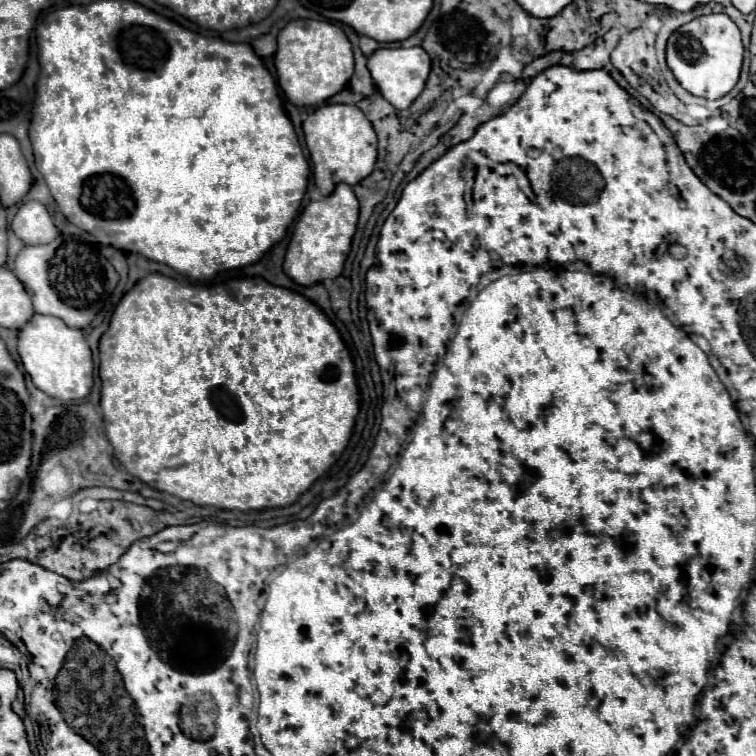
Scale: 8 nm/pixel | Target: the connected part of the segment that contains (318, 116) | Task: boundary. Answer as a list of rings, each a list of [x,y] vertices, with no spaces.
[[[324,104],[303,121],[303,133],[313,163],[315,185],[323,195],[331,195],[337,183],[355,185],[373,171],[377,161],[377,135],[357,105]]]

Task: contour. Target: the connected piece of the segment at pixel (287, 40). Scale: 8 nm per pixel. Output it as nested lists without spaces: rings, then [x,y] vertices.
[[[295,19],[285,25],[277,35],[275,51],[277,81],[285,97],[297,105],[321,105],[335,93],[347,87],[353,75],[353,51],[343,29],[329,21]]]

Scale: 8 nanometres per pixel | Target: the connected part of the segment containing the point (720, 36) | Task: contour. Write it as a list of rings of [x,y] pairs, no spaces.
[[[701,15],[679,27],[667,43],[667,65],[675,79],[691,95],[719,99],[739,81],[743,63],[743,43],[737,25],[727,15]]]

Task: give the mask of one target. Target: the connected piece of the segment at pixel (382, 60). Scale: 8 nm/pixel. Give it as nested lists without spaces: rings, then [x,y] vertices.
[[[411,47],[411,49],[377,49],[373,55],[369,55],[367,69],[371,71],[373,81],[377,83],[381,95],[397,109],[407,109],[423,91],[427,75],[431,71],[431,61],[429,55],[421,47]]]

